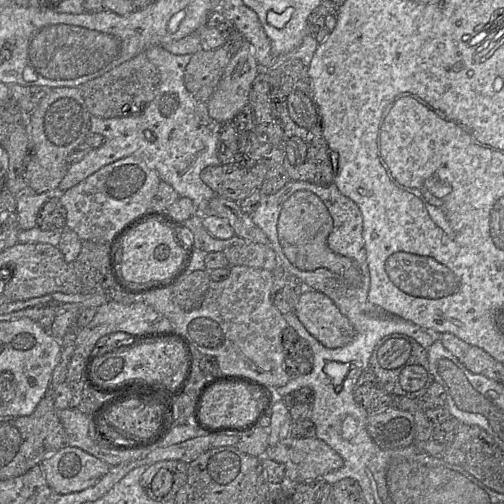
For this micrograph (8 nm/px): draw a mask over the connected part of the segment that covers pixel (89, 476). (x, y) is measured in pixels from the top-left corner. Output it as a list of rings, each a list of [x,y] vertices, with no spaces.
[[[65,446],[40,464],[48,485],[59,494],[82,491],[95,485],[110,466],[78,447]]]

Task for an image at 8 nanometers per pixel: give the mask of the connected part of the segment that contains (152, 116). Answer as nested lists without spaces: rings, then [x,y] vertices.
[[[161,45],[145,50],[147,58],[160,74],[156,96],[139,113],[114,118],[90,116],[90,132],[103,136],[103,143],[93,148],[82,160],[70,164],[58,186],[58,193],[26,191],[17,197],[17,226],[20,230],[36,227],[37,215],[51,194],[61,194],[77,185],[105,165],[127,156],[143,160],[155,169],[161,181],[170,184],[180,197],[191,199],[197,214],[208,214],[215,192],[201,179],[201,172],[208,166],[219,165],[218,140],[222,124],[208,112],[207,102],[196,99],[186,88],[184,71],[192,54],[173,54]]]

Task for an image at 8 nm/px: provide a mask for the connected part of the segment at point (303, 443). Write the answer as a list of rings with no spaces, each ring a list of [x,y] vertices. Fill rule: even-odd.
[[[289,436],[275,447],[269,447],[265,457],[281,463],[287,471],[287,486],[321,478],[341,468],[343,458],[318,438]]]

